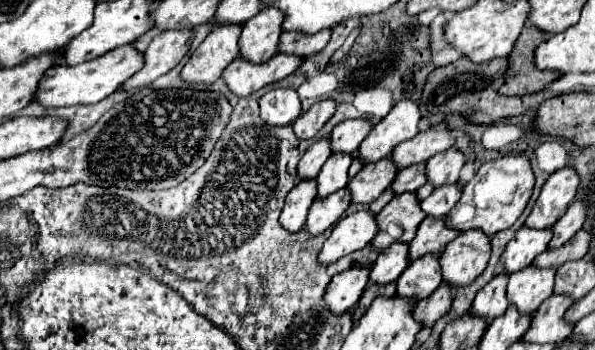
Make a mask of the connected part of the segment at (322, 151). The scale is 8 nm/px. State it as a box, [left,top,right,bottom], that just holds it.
[298,139,332,179]

